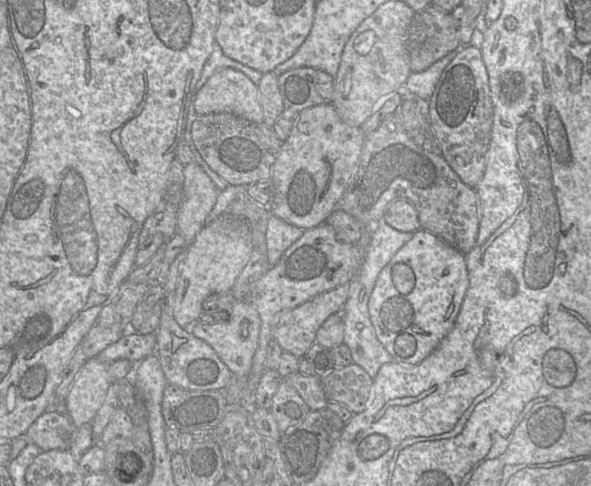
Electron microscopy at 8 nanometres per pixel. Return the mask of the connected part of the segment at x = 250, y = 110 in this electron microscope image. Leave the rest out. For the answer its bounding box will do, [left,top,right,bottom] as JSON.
[193,69,263,123]

